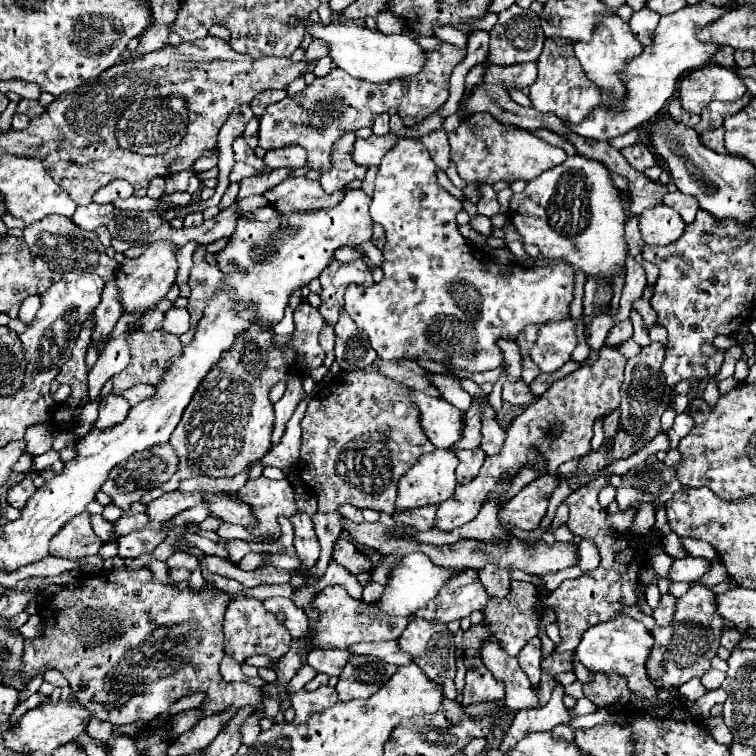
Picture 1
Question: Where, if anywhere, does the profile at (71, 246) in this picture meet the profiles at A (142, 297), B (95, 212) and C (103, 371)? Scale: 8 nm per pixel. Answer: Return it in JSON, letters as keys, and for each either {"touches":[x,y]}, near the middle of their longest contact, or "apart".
{"A":{"touches":[116,271]},"B":{"touches":[80,226]},"C":"apart"}

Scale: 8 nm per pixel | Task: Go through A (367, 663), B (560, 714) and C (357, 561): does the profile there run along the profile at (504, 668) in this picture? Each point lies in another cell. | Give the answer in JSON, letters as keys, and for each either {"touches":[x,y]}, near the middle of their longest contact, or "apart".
{"A":"apart","B":{"touches":[525,708]},"C":"apart"}

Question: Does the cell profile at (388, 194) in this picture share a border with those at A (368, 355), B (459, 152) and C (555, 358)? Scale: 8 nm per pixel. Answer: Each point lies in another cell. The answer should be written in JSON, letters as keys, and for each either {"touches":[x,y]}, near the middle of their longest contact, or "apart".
{"A":{"touches":[362,331]},"B":"apart","C":{"touches":[554,322]}}

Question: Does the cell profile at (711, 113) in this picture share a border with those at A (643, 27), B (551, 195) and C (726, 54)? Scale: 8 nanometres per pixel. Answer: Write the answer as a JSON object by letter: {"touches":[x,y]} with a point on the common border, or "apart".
{"A":"apart","B":"apart","C":"apart"}

